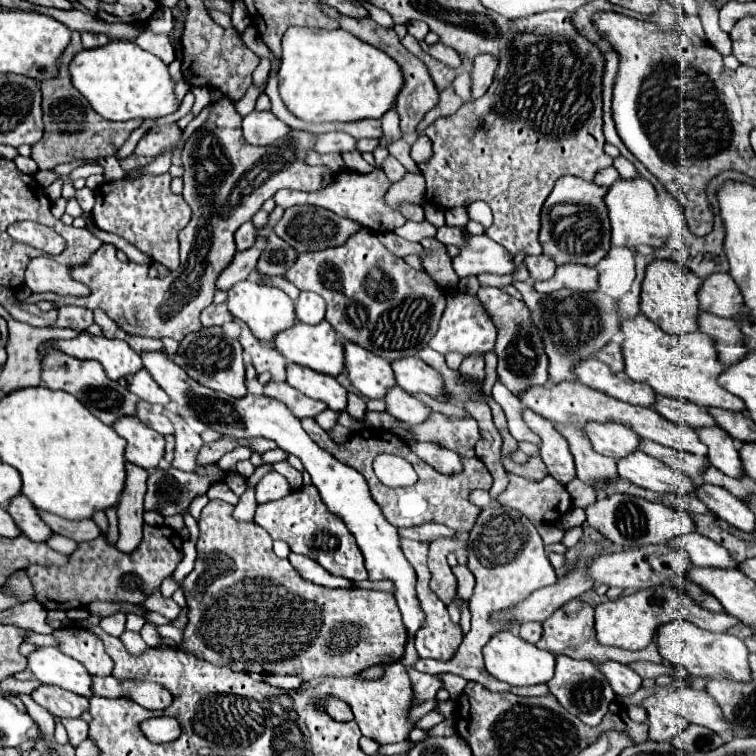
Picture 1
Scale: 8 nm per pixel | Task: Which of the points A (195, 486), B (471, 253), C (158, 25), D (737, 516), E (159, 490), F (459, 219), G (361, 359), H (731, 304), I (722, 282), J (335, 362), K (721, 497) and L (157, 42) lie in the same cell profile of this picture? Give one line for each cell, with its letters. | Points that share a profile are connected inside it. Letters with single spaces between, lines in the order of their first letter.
A E
B
C
D K
F
G
H I
J
L

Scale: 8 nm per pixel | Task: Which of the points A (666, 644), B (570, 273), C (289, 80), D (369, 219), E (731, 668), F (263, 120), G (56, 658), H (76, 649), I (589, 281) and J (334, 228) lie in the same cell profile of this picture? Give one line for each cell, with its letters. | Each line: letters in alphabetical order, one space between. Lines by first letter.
A E
B I
C
D
F
G
H
J

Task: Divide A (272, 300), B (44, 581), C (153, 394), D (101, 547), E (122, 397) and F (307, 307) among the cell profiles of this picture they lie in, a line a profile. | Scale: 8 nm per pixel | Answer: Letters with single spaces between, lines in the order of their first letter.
A
B D
C
E
F

